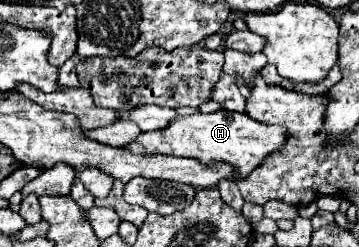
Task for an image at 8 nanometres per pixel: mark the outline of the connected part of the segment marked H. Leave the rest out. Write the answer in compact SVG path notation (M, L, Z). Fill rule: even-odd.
M216 110L210 114L194 112L190 116L176 116L176 122L168 130L142 132L136 142L130 142L126 148L132 154L170 154L170 156L188 156L198 158L200 162L222 160L240 168L238 176L248 176L264 156L274 150L280 150L286 142L286 128L260 124L254 118L242 112Z

